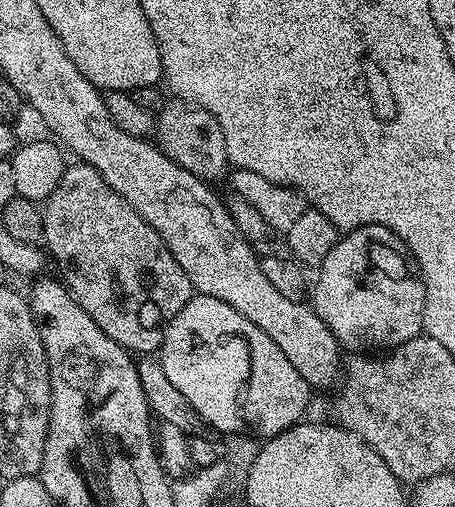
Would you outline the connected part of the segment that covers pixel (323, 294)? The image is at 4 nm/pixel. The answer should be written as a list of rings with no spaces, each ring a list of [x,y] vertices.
[[[362,226],[356,230],[346,231],[346,233],[340,237],[339,241],[333,244],[329,256],[325,256],[325,260],[317,268],[316,274],[319,275],[315,278],[315,291],[313,291],[313,289],[310,291],[309,305],[311,309],[317,312],[317,316],[321,316],[321,320],[325,320],[325,328],[329,328],[329,332],[333,332],[333,336],[339,341],[340,347],[342,347],[344,351],[390,352],[394,350],[395,347],[420,337],[421,331],[423,330],[423,280],[413,269],[403,241],[389,228],[385,228],[384,226]]]

